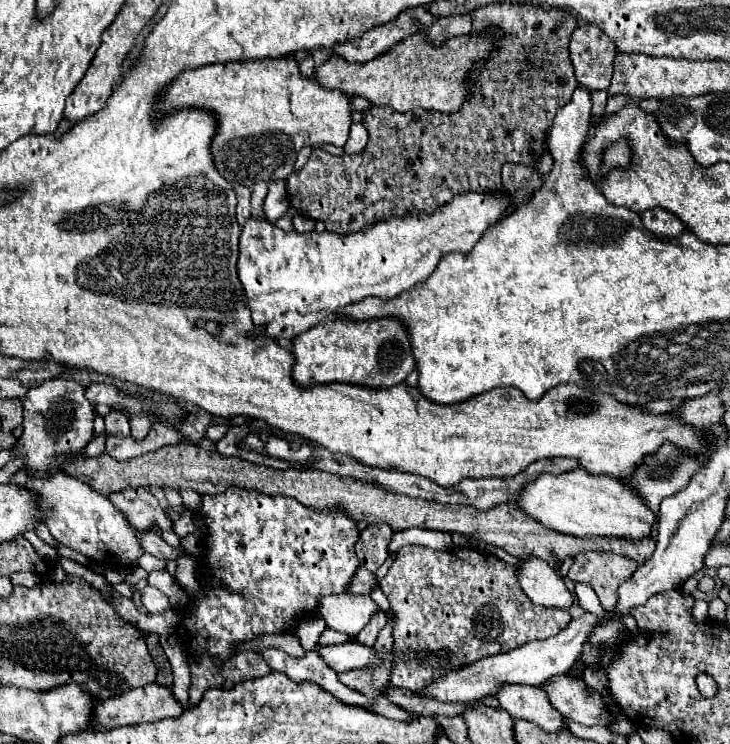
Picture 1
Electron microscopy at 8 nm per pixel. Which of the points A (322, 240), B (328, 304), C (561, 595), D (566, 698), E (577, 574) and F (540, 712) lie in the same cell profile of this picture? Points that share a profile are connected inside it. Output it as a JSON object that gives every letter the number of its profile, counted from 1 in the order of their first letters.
{"A":1,"B":1,"C":2,"D":3,"E":4,"F":5}

